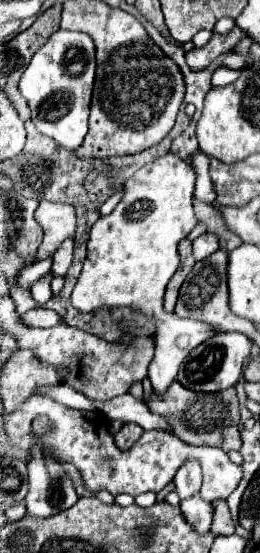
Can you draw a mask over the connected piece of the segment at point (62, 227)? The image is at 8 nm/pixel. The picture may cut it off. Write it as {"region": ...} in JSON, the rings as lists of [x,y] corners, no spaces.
{"region":[[[42,200],[36,210],[36,220],[44,228],[44,242],[38,248],[36,260],[42,260],[42,258],[54,254],[56,248],[62,244],[62,240],[74,236],[76,216],[74,216],[74,208],[70,204]]]}

